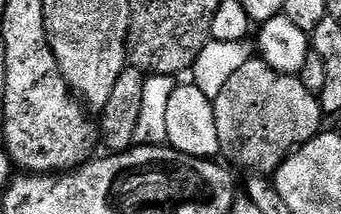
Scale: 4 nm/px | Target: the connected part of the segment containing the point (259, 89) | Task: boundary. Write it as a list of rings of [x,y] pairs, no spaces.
[[[254,57],[247,61],[245,65],[240,66],[231,79],[227,82],[227,85],[223,86],[220,90],[219,95],[212,99],[213,101],[213,112],[215,113],[215,130],[219,133],[219,149],[221,155],[224,158],[229,158],[228,162],[232,164],[234,168],[242,167],[243,170],[249,171],[245,173],[252,173],[257,177],[273,177],[276,176],[277,171],[283,165],[283,161],[288,155],[293,154],[298,147],[302,147],[305,143],[309,143],[316,135],[322,134],[323,127],[321,127],[321,119],[323,120],[323,112],[321,110],[321,100],[316,95],[307,93],[306,87],[301,84],[300,78],[295,75],[284,75],[279,73],[275,69],[271,69],[271,65],[267,65],[260,57]]]

